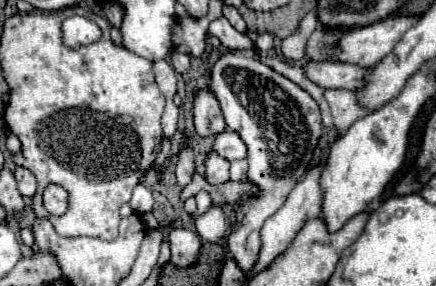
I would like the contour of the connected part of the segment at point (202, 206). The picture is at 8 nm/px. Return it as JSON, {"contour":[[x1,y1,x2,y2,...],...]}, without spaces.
{"contour":[[199,192,199,194,195,196,195,200,197,200,197,210,191,214,193,220,199,218,201,214,205,214,205,212,209,210,209,206,211,206,211,196,209,196,207,192]]}

